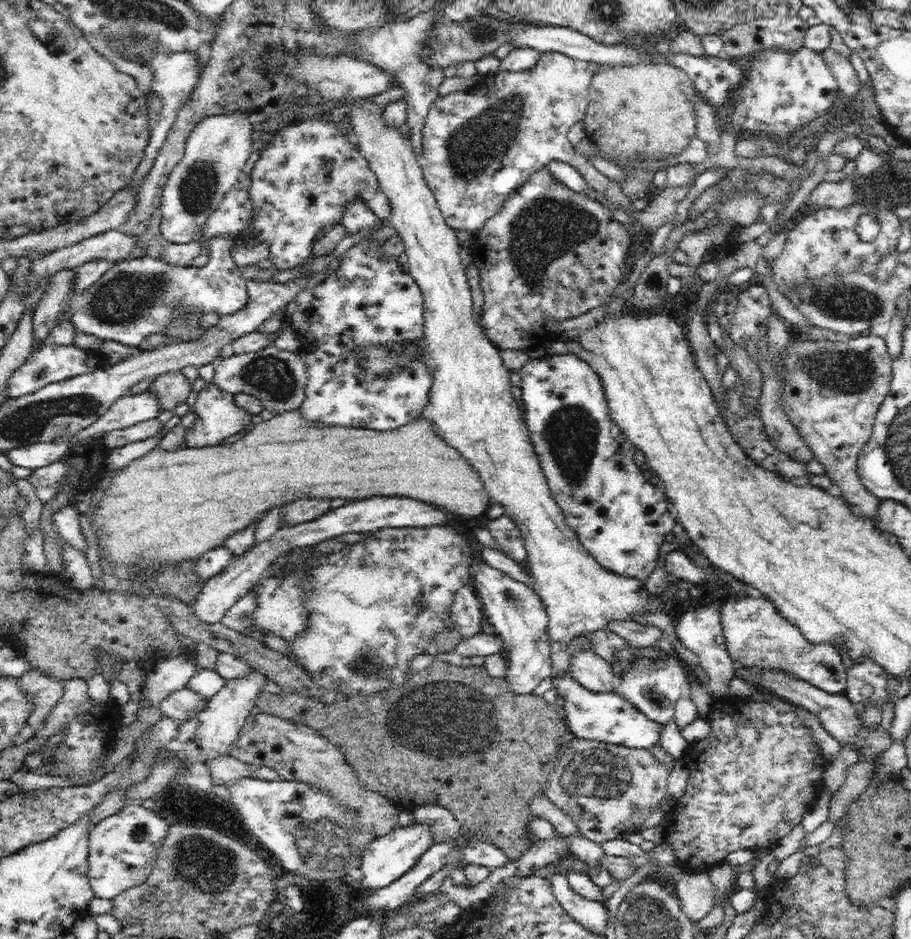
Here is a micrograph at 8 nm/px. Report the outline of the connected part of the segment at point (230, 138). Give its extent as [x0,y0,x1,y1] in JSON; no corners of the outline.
[160,115,251,243]

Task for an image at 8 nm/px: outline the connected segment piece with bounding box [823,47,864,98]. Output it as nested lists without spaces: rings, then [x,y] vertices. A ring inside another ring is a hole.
[[[828,47],[824,50],[823,59],[830,74],[836,79],[839,92],[846,96],[856,97],[864,84],[849,58]]]

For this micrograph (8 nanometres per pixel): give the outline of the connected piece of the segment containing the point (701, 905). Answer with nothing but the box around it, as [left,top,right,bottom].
[677,872,716,920]

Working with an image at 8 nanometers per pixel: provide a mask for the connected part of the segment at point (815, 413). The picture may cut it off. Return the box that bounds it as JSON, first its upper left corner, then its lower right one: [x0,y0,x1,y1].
[780,331,893,528]

